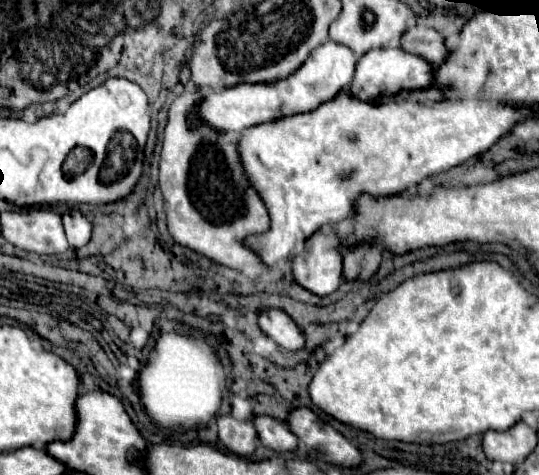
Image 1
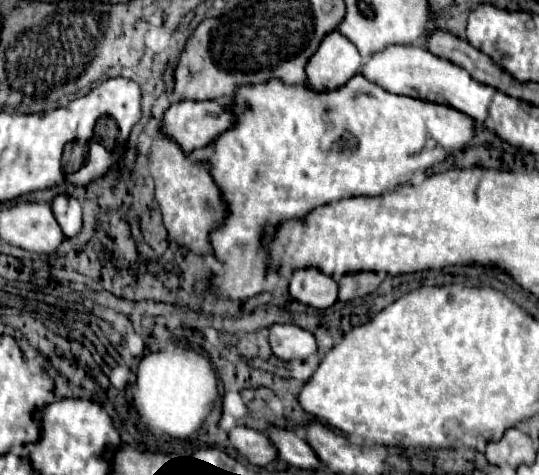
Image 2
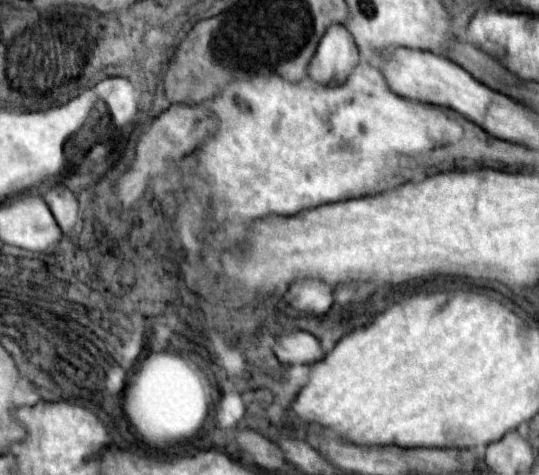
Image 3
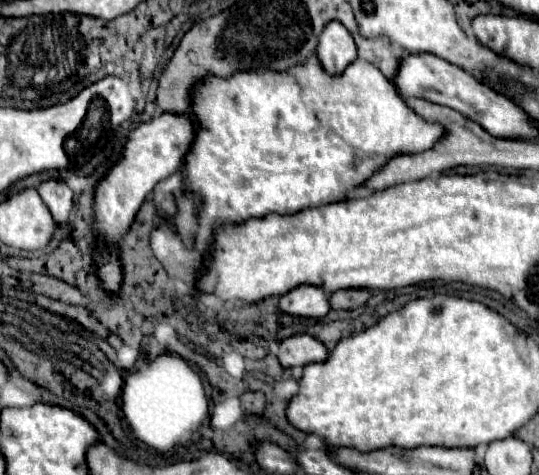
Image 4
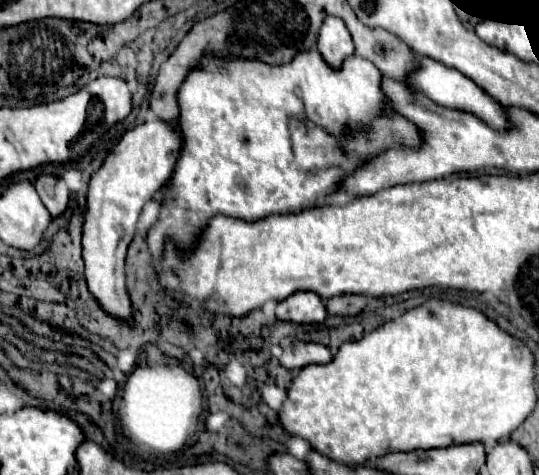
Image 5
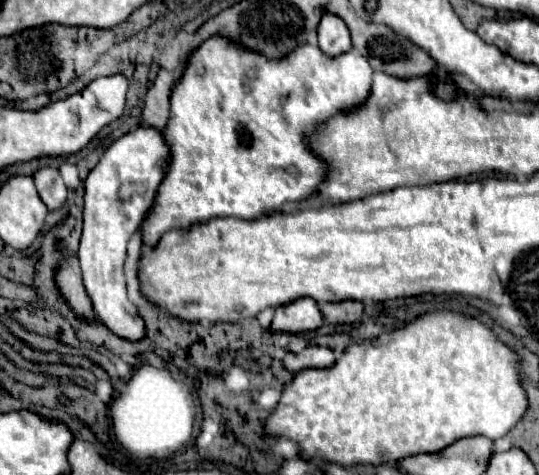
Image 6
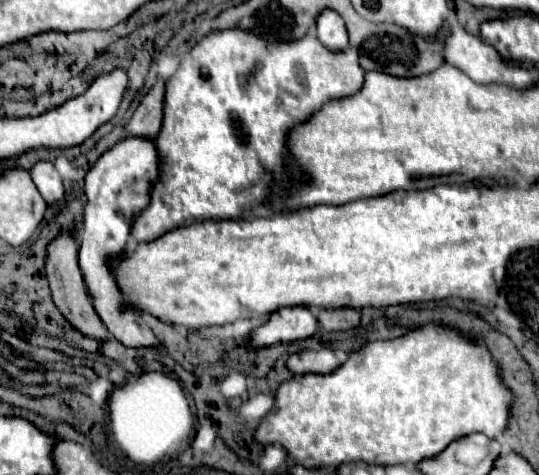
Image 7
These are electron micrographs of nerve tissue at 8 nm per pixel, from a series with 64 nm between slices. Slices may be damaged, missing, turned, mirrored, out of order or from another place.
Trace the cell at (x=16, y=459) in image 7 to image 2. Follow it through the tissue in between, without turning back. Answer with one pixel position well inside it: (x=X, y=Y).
(x=77, y=435)

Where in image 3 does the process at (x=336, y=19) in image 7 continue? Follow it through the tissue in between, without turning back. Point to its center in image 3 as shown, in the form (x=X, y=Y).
(x=337, y=55)

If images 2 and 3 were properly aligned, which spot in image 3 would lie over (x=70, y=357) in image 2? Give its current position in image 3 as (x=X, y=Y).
(x=70, y=357)

